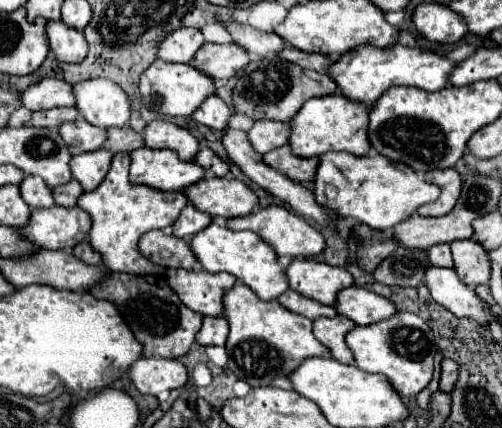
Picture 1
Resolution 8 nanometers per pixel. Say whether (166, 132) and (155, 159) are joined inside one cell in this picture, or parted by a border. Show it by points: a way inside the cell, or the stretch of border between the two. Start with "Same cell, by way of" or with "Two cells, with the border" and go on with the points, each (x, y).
Two cells, with the border (145, 147), (153, 149), (170, 149), (173, 150), (175, 153), (178, 153), (180, 160), (186, 162), (193, 161)

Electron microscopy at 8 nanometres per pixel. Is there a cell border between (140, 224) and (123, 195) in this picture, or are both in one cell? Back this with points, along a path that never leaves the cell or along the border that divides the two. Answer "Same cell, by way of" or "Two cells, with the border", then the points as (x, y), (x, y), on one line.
Same cell, by way of (132, 209)

